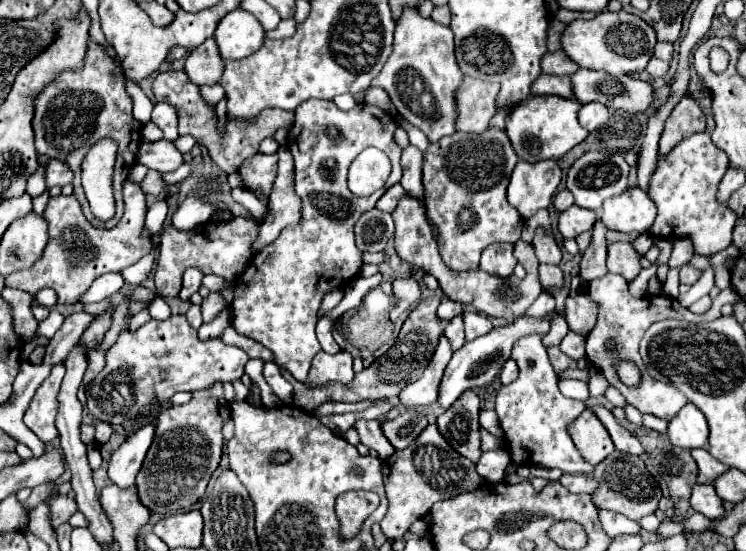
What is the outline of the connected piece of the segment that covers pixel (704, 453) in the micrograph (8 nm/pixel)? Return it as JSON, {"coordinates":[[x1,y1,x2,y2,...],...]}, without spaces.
{"coordinates":[[698,448,698,450,692,450,692,456,698,464,698,482,700,484,712,484,720,474,724,474,730,466,718,462,706,448]]}

